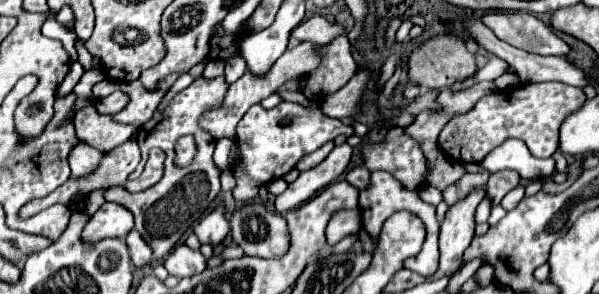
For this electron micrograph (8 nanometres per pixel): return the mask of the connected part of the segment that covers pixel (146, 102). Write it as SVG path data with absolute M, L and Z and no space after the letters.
M180 74L166 76L166 80L162 80L162 88L158 88L158 92L146 92L146 90L140 86L138 80L136 80L136 82L122 82L120 88L122 88L124 92L130 92L130 100L132 100L132 102L130 102L122 112L114 114L112 118L114 118L116 122L120 122L120 124L132 124L132 126L140 128L142 124L146 124L146 122L152 118L156 106L160 104L160 100L164 98L166 90L176 82L178 76L180 76Z

